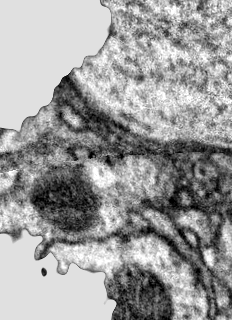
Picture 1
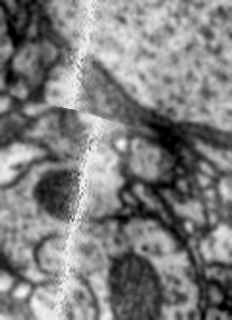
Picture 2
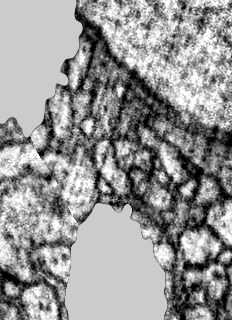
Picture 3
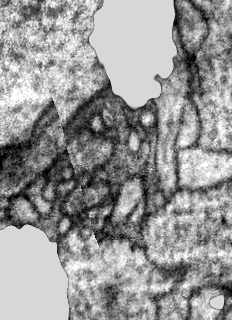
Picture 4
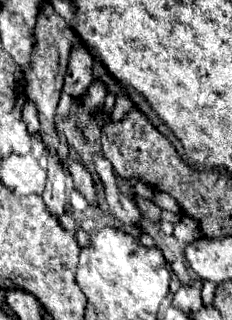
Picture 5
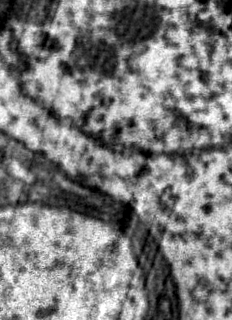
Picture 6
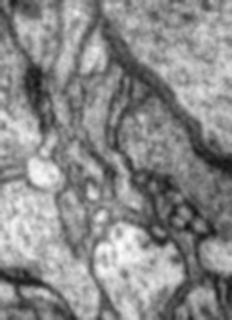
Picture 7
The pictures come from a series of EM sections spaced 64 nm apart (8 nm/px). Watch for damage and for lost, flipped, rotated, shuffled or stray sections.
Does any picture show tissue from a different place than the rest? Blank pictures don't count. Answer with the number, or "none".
6

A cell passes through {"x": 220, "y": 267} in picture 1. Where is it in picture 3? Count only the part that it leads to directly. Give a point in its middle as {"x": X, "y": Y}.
{"x": 213, "y": 278}

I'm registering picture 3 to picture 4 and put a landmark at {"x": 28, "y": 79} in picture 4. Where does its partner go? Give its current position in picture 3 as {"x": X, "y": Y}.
{"x": 190, "y": 67}

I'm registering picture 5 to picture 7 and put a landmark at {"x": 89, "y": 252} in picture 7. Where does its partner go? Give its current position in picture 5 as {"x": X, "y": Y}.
{"x": 74, "y": 260}

